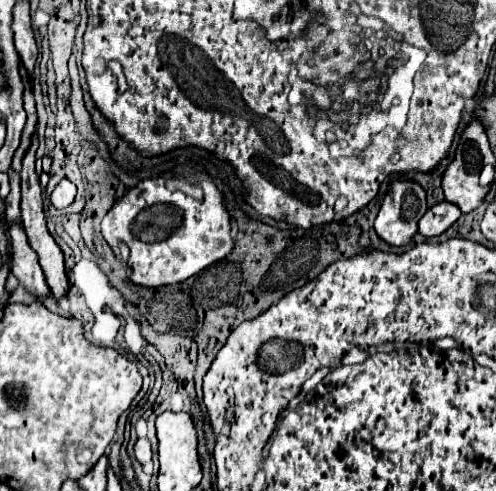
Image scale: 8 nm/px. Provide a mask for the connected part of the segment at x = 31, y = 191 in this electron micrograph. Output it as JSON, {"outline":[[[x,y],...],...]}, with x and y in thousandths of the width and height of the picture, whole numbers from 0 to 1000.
{"outline":[[[75,273],[67,277],[67,297],[54,305],[54,314],[46,322],[46,346],[42,346],[42,391],[46,391],[42,448],[46,448],[46,464],[54,473],[58,501],[71,505],[71,513],[79,521],[79,538],[87,546],[87,558],[95,562],[95,582],[103,587],[103,599],[119,611],[119,607],[127,607],[139,595],[139,570],[135,570],[135,554],[131,554],[127,513],[123,513],[119,497],[107,489],[107,481],[95,468],[95,448],[91,448],[87,407],[83,407],[83,383],[79,383],[79,363],[71,354],[71,305],[75,305]]]}

